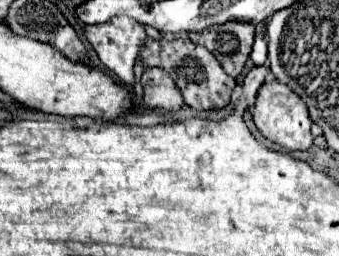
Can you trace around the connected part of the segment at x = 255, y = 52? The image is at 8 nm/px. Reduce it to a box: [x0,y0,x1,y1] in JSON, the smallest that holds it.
[250,37,268,65]

